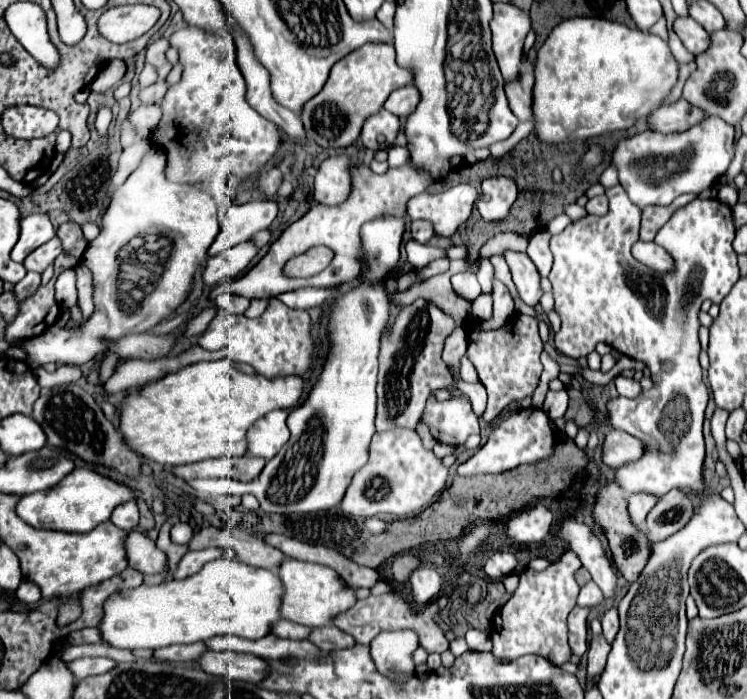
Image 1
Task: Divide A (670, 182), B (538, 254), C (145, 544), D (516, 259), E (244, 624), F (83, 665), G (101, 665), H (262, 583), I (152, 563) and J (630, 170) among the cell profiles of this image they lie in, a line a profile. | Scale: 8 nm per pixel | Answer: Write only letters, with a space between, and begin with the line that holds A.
A J
B
C I
D
E H
F G

